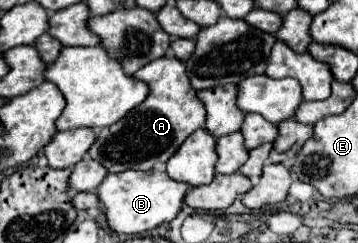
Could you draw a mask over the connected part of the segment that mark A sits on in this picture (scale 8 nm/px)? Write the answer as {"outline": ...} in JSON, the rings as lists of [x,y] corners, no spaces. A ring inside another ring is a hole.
{"outline":[[[162,56],[146,64],[134,72],[134,78],[144,80],[150,86],[148,98],[116,124],[102,128],[94,146],[90,148],[90,156],[104,164],[108,172],[124,172],[128,168],[152,170],[164,166],[182,146],[182,142],[206,122],[206,108],[190,84],[186,66],[174,56]]]}

